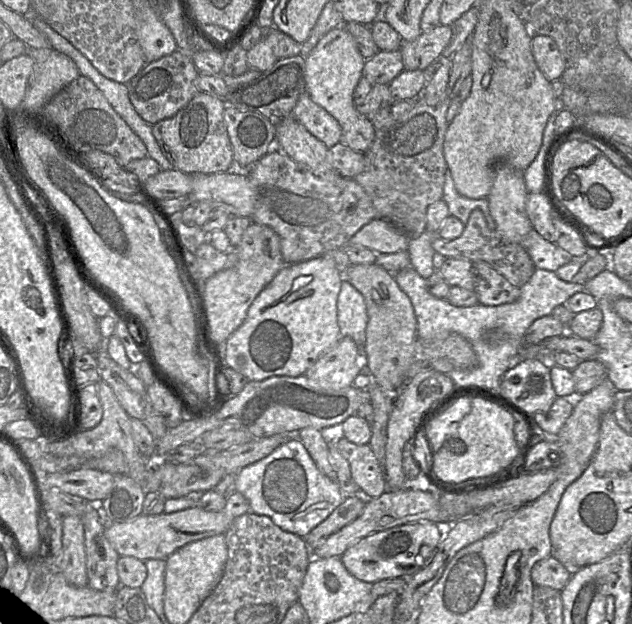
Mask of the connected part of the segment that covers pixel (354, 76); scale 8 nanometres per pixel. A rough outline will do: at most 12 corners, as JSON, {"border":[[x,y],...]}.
{"border":[[343,25],[305,59],[305,92],[361,153],[376,133],[354,90],[365,61]]}

